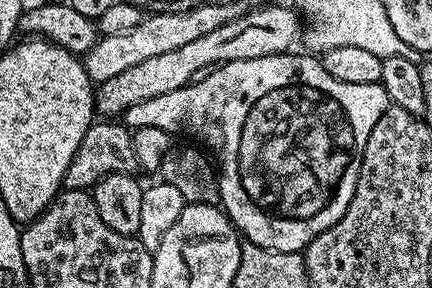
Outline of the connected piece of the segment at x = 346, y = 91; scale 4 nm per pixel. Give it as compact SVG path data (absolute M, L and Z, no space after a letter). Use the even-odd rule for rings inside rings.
M288 50L265 58L245 58L218 65L184 88L129 106L121 117L122 123L132 130L157 126L168 130L183 127L191 132L199 124L199 132L205 139L215 140L219 136L223 152L219 156L217 175L227 217L240 229L247 228L254 244L278 252L303 252L317 234L329 230L343 216L342 207L327 208L331 195L342 182L347 167L350 164L352 167L351 151L367 141L385 107L382 84L353 86L353 82L337 82L325 70L322 59L306 54L295 60L293 53Z

